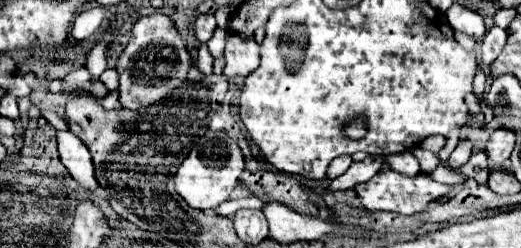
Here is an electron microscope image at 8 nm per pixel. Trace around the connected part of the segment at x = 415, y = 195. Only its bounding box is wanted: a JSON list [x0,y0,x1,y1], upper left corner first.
[354,169,452,215]

